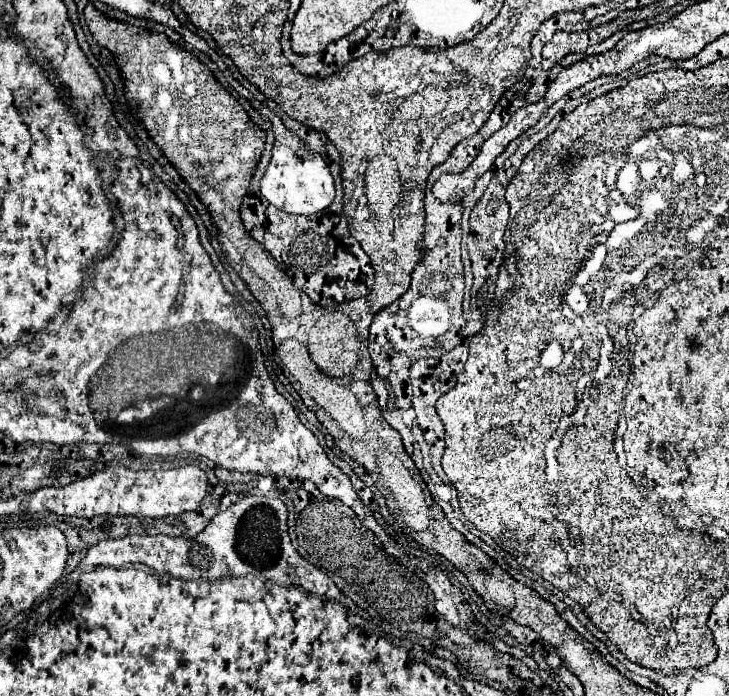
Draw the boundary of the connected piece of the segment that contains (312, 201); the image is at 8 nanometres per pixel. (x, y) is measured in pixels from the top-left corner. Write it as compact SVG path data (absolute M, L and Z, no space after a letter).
M264 110L264 114L272 122L276 142L274 142L274 150L272 150L272 162L266 168L264 178L260 180L262 196L270 204L274 204L276 208L280 208L284 212L290 212L290 214L310 216L310 214L322 212L324 208L328 208L332 204L332 200L336 196L334 178L330 174L330 168L328 168L326 160L320 154L312 152L308 148L308 144L302 142L302 138L296 132L288 130L284 126L284 122L278 116L274 116L274 112Z

